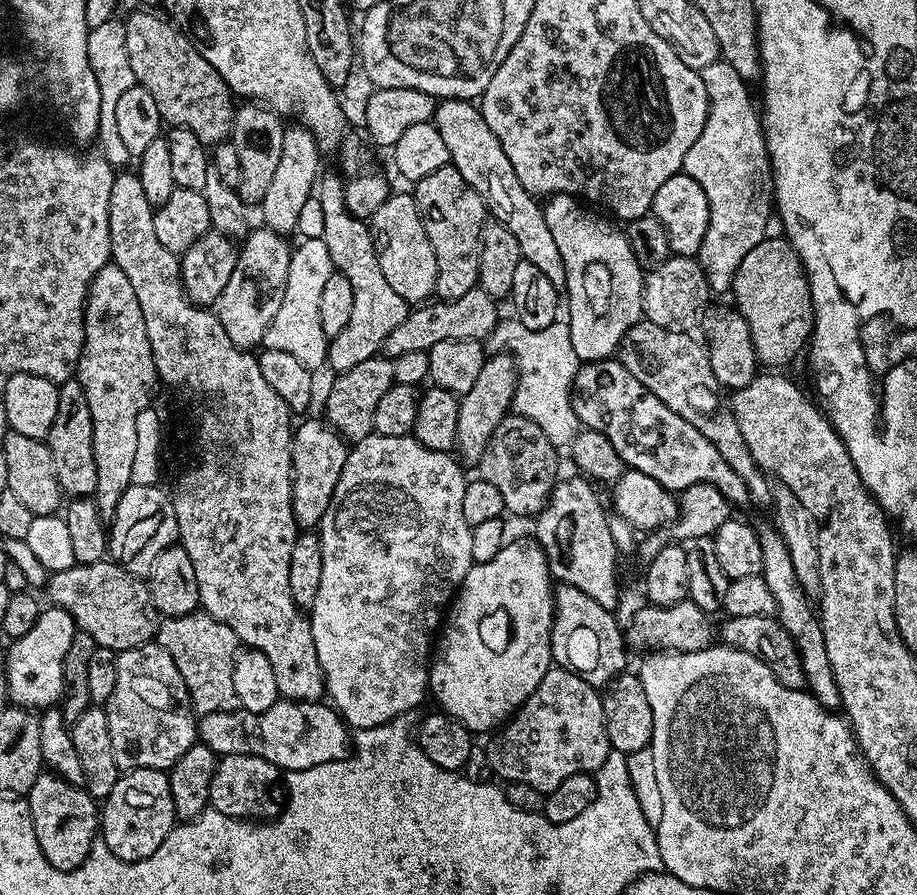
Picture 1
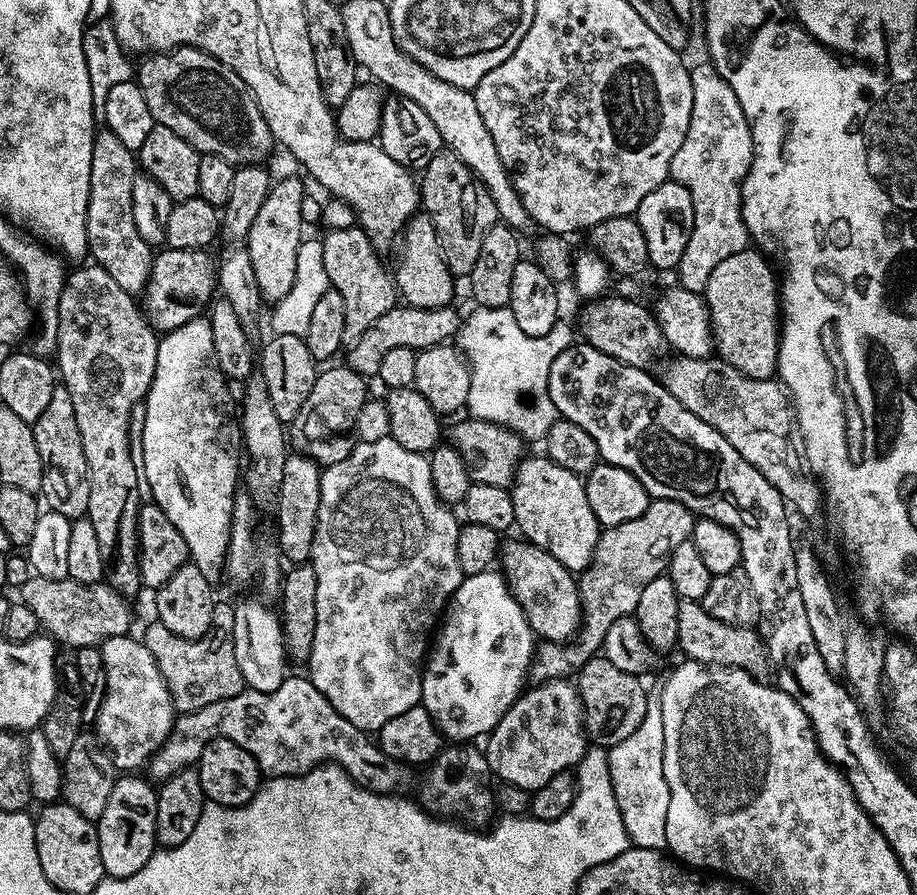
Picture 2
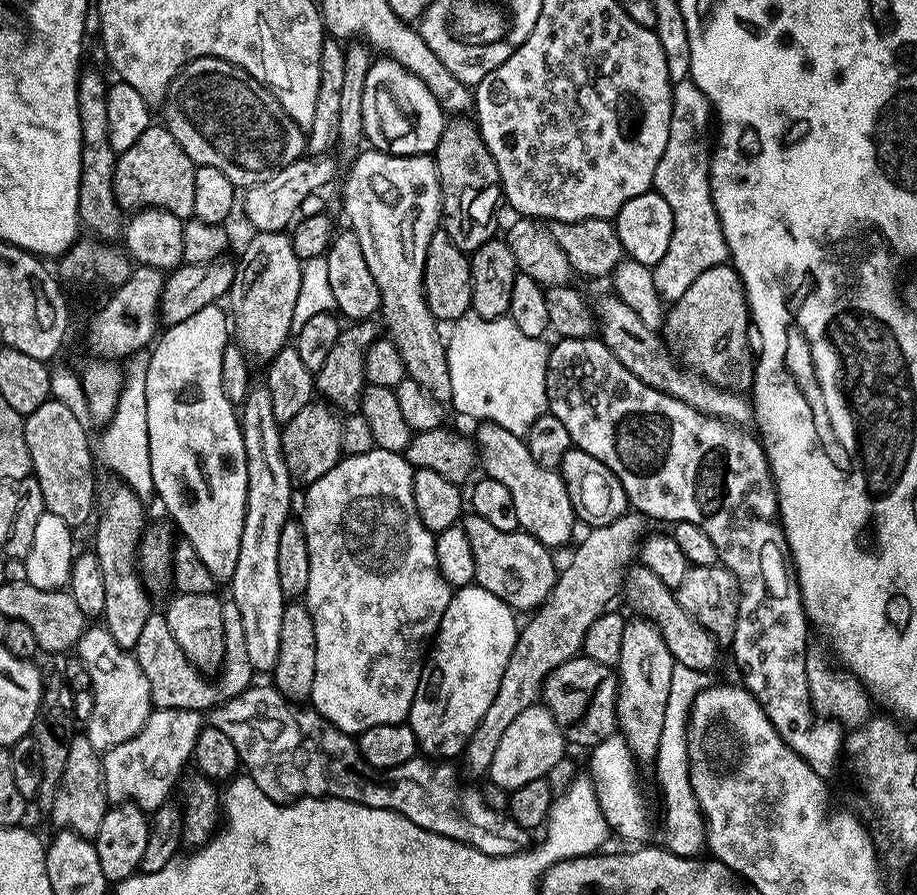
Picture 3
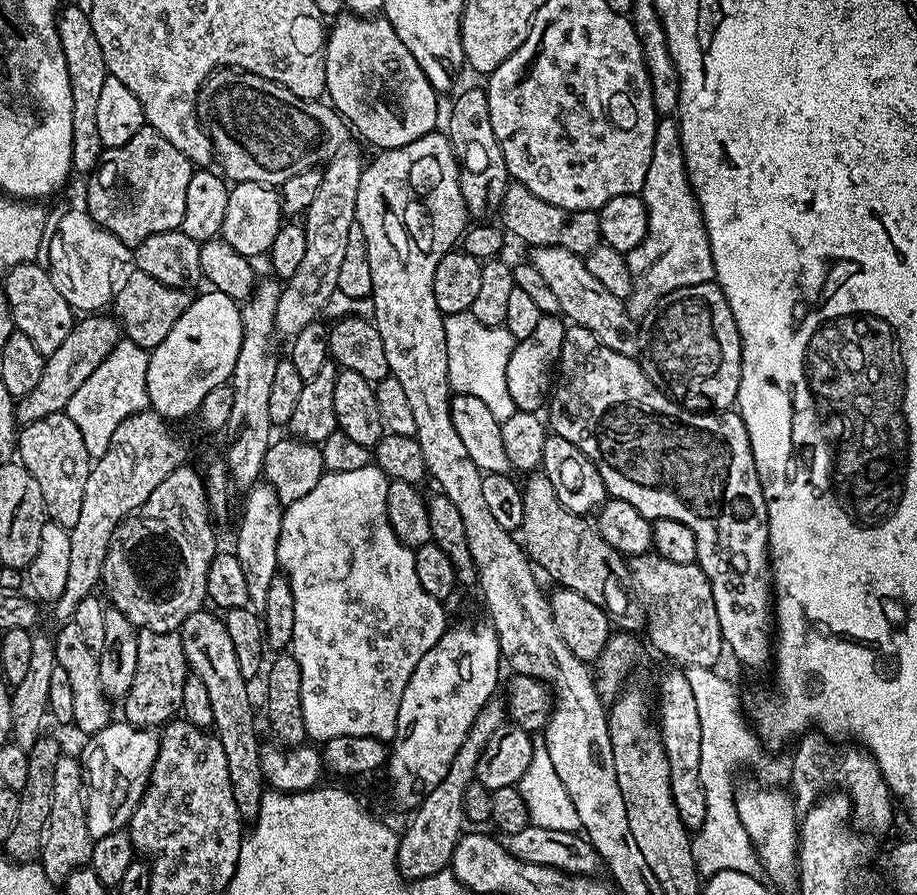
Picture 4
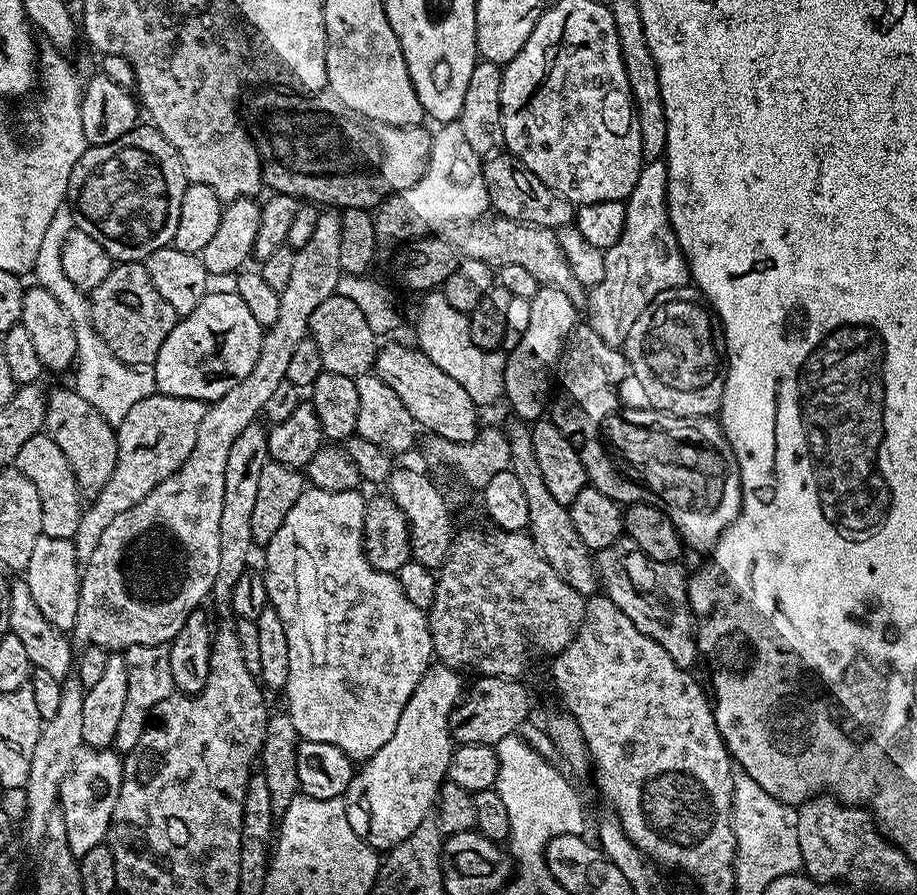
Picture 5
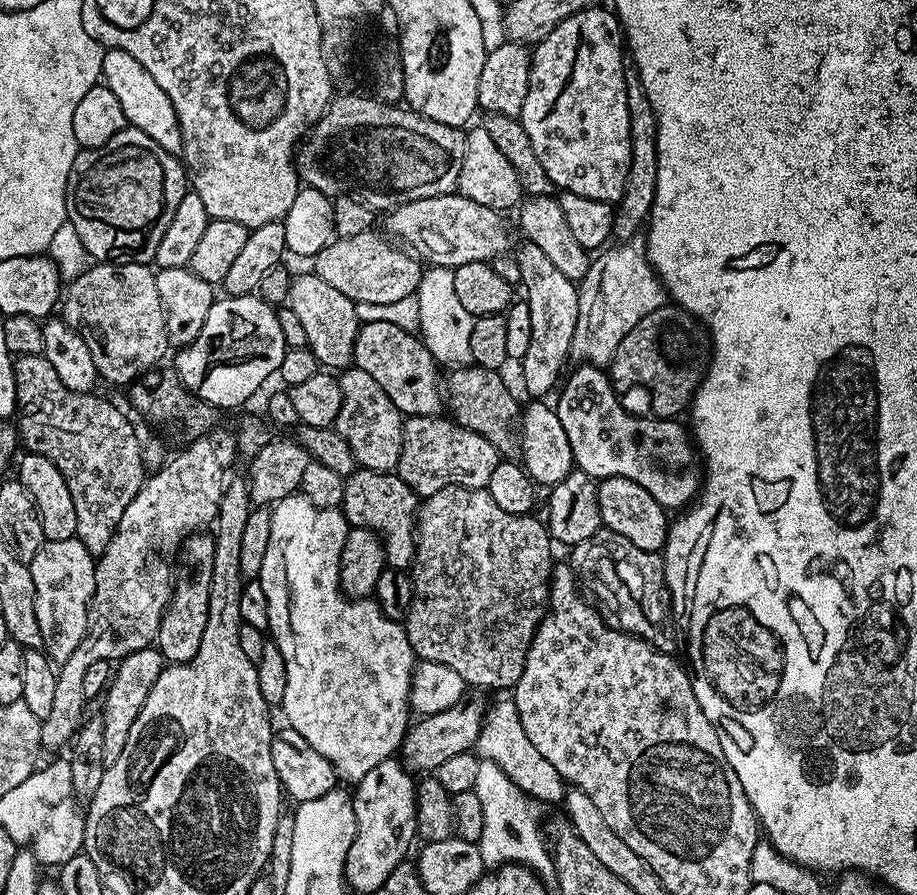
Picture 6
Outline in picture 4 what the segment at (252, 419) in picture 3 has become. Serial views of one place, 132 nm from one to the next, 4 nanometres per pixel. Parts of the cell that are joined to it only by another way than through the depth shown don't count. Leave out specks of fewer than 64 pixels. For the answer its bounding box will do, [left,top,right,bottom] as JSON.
[234,482,285,609]

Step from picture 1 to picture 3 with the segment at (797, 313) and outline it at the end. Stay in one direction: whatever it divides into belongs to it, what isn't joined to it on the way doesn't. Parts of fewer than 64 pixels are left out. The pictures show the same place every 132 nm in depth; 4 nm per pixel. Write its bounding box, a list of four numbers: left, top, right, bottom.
[667,262,754,393]

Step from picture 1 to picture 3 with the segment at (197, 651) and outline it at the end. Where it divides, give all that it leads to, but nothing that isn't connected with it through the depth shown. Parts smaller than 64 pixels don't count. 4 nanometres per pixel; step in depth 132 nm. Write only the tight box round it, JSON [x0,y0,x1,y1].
[134,614,254,713]

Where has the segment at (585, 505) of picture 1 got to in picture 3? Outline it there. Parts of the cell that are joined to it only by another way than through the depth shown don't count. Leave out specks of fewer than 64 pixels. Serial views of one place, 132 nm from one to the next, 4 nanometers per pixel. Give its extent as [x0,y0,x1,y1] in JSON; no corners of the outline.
[474,422,578,550]

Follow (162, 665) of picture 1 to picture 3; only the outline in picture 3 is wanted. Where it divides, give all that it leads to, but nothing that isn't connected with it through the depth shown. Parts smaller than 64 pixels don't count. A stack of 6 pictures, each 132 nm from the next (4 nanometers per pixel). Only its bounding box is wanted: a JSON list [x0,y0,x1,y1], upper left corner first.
[74,626,154,754]

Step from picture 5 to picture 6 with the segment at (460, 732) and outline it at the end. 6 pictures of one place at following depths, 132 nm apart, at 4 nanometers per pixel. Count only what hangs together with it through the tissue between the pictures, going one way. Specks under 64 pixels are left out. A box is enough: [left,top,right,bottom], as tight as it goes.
[398,695,486,774]

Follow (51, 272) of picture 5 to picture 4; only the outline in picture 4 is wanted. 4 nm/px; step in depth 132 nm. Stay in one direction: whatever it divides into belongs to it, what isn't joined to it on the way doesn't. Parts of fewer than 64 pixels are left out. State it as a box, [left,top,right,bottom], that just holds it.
[65,338,149,460]

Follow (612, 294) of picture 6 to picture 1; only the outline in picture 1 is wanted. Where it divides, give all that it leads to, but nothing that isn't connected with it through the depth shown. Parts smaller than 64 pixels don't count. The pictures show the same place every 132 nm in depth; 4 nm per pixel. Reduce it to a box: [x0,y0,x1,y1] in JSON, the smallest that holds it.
[682,58,774,294]

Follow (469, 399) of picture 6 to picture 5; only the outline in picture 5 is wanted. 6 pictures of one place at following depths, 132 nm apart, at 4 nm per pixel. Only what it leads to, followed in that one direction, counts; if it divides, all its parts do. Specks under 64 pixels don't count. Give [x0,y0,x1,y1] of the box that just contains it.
[506,418,598,594]

